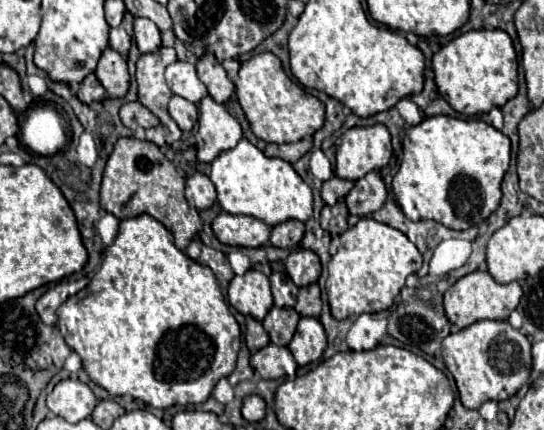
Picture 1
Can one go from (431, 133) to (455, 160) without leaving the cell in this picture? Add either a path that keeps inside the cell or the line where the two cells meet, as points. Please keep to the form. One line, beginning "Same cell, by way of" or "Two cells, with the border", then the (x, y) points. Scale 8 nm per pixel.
Same cell, by way of (440, 146)

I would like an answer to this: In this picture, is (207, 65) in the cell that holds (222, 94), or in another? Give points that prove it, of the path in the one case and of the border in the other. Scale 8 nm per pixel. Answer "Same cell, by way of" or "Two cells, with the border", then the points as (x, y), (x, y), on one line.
Same cell, by way of (223, 90)

